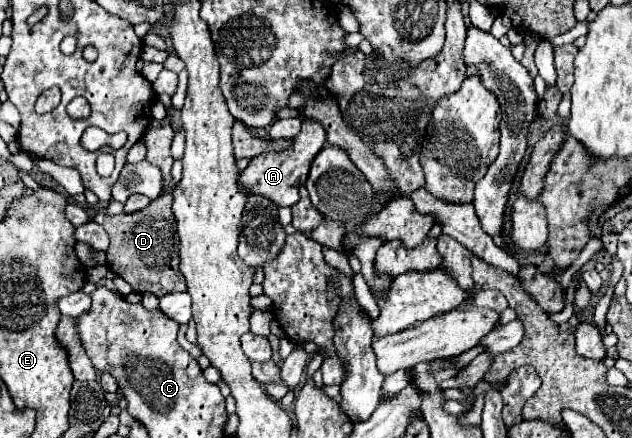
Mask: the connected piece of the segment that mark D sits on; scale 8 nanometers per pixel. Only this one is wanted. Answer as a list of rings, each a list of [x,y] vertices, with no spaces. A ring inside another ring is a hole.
[[[169,192],[161,194],[153,200],[145,210],[133,214],[99,214],[99,222],[109,234],[109,248],[107,248],[107,264],[109,268],[121,276],[131,288],[139,294],[155,294],[163,298],[171,292],[185,292],[185,280],[179,272],[179,238],[177,238],[177,224],[171,210],[173,196]]]

